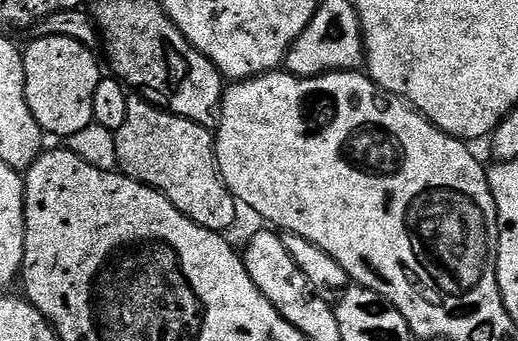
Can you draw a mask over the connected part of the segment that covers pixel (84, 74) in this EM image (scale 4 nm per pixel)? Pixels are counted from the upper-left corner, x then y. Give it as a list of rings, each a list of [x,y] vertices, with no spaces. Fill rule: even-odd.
[[[43,34],[23,52],[27,105],[44,133],[70,138],[93,123],[93,94],[101,73],[92,49],[64,36]]]

